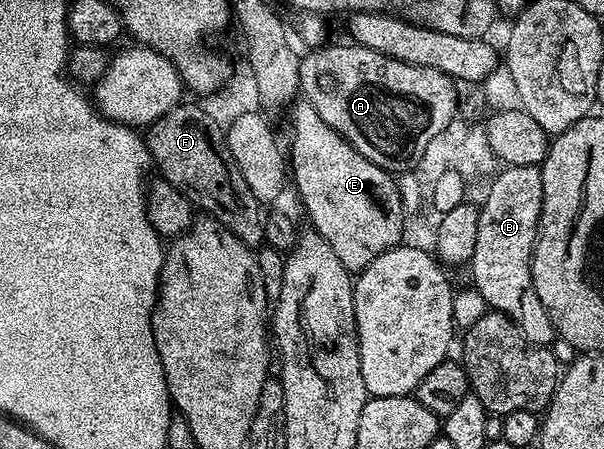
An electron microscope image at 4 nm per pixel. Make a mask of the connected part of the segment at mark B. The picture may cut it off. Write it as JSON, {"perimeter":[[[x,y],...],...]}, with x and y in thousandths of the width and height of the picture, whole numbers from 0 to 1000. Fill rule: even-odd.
{"perimeter":[[[843,367],[828,379],[828,385],[813,403],[813,423],[808,425],[806,441],[793,457],[790,550],[776,584],[778,633],[796,653],[808,690],[833,697],[859,731],[863,746],[876,755],[876,764],[911,771],[922,744],[902,684],[896,684],[896,666],[889,666],[889,648],[882,639],[879,610],[879,570],[886,548],[886,526],[892,512],[899,450],[899,410],[896,408],[899,379],[889,367]]]}

